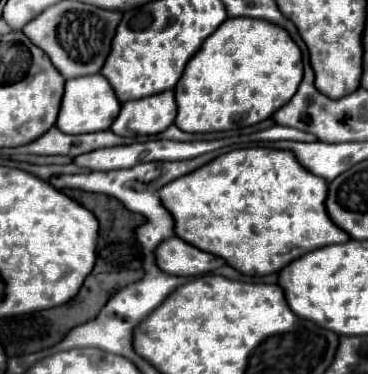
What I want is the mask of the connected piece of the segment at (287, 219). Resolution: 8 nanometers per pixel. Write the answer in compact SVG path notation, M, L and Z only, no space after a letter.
M267 147L235 149L215 157L197 171L191 171L167 183L159 189L157 195L163 207L167 207L173 215L177 237L205 253L213 253L225 259L227 265L243 275L277 273L295 257L301 257L307 251L333 243L345 243L349 239L347 233L343 233L343 229L339 229L323 209L327 183L321 177L313 177L307 169L303 169L291 151Z

